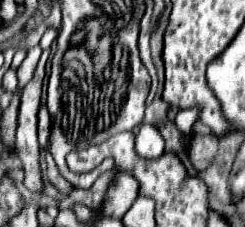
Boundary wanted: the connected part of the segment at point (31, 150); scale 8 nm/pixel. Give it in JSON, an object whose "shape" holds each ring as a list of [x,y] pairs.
{"shape":[[[50,50],[43,51],[32,81],[22,89],[22,103],[20,103],[18,131],[16,131],[16,153],[26,171],[24,185],[35,193],[42,191],[42,175],[38,167],[40,147],[38,147],[38,137],[36,137],[36,123],[38,123],[38,109],[40,109],[40,99],[42,99],[42,81],[46,75],[46,63],[49,57]]]}

